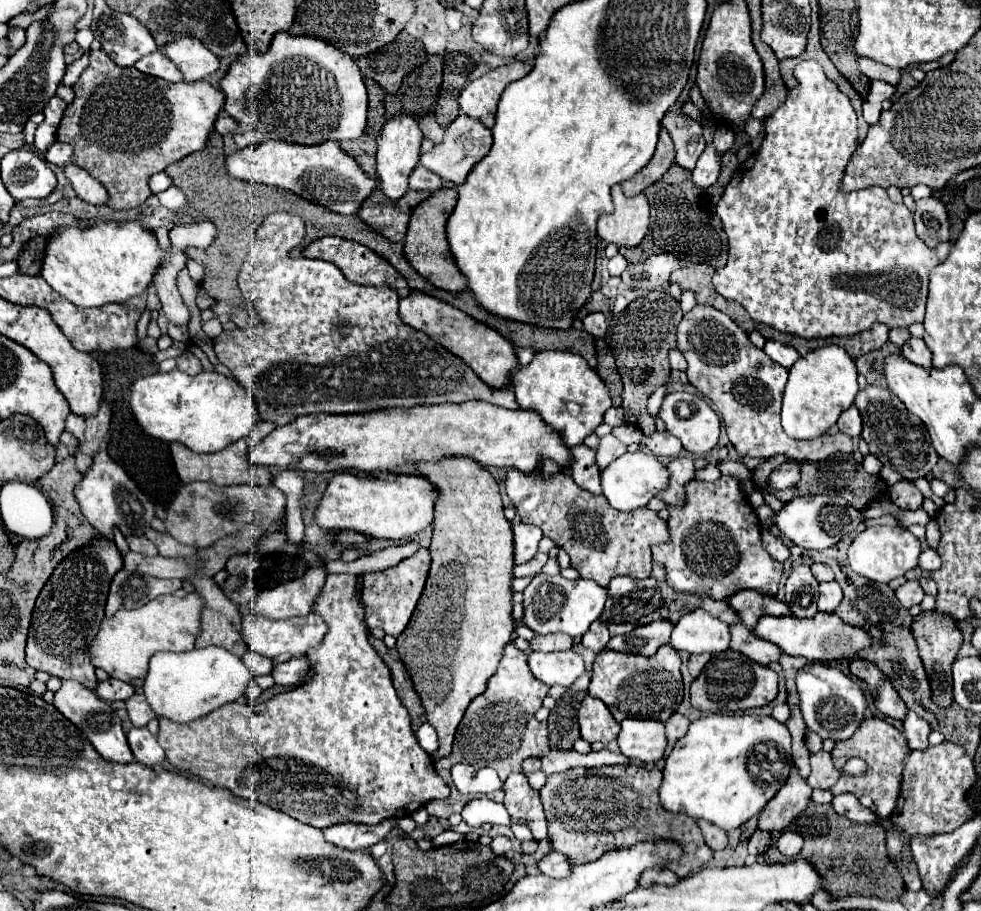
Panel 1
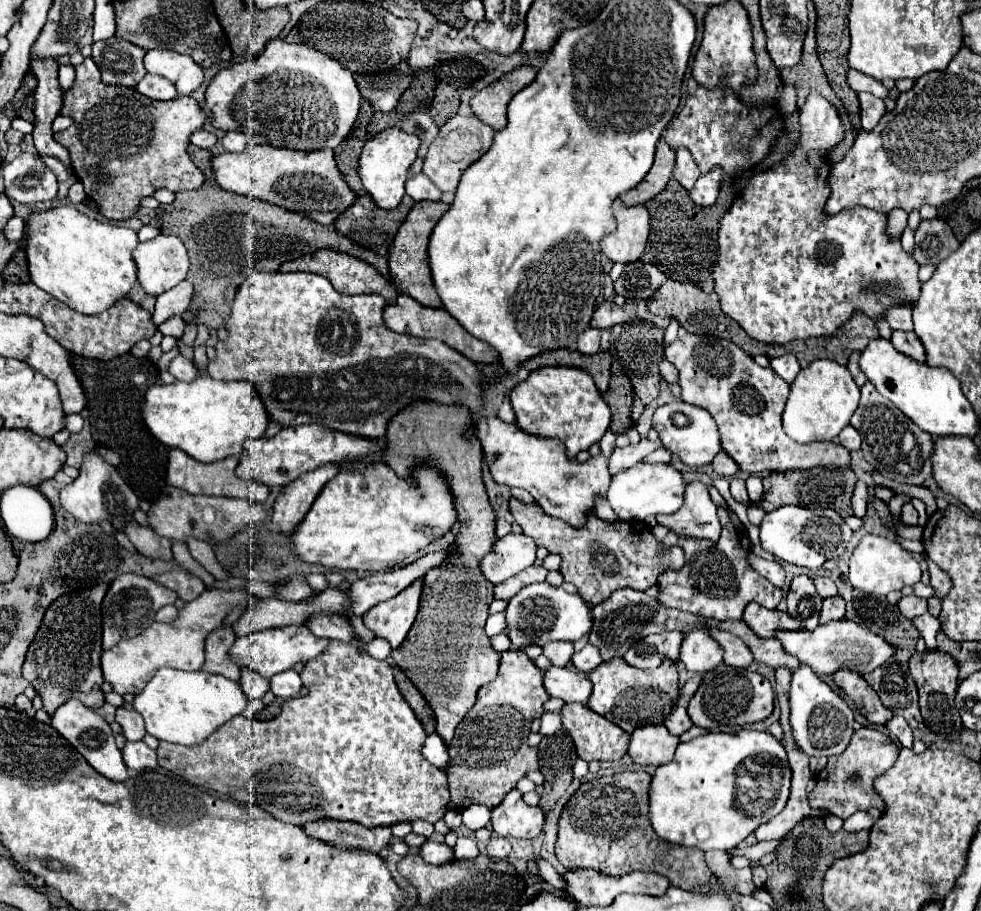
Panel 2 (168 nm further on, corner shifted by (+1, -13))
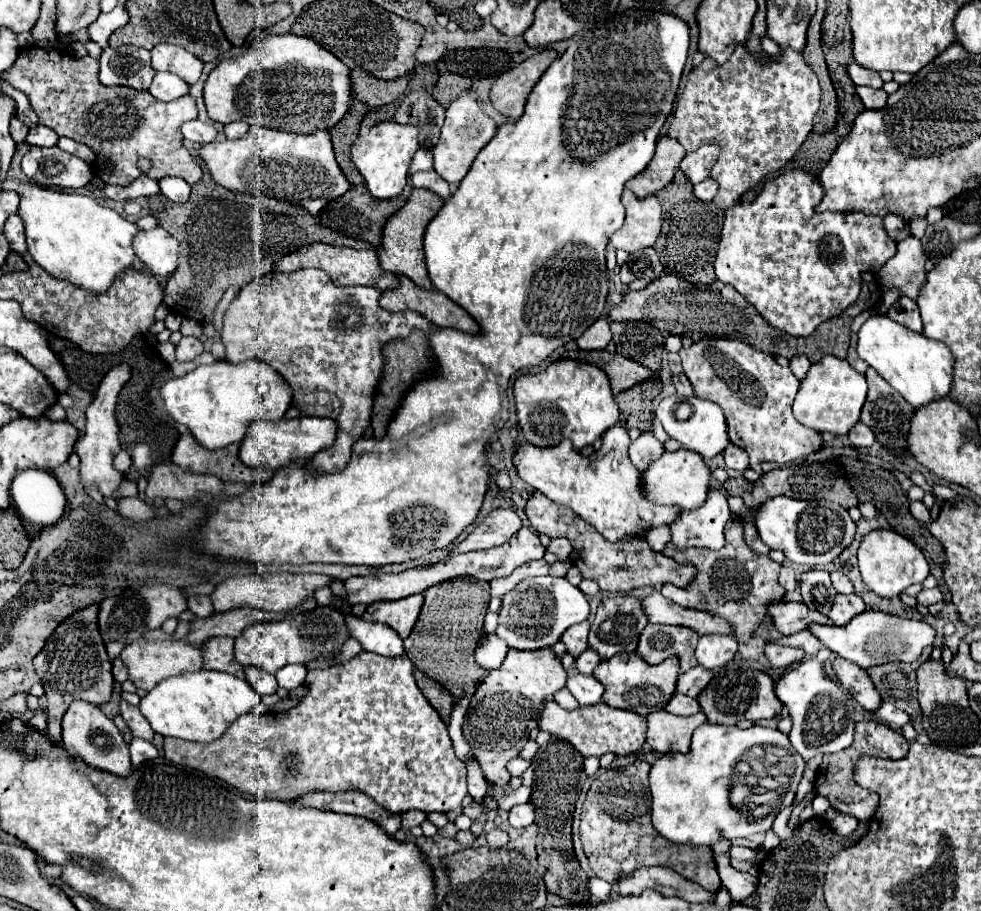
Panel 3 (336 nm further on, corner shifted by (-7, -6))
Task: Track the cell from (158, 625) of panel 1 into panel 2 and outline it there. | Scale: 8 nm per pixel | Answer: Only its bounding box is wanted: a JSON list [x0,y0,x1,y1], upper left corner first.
[101,589,251,695]

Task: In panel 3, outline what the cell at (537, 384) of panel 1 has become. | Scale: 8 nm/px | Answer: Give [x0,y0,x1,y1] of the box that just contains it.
[513,358,619,450]

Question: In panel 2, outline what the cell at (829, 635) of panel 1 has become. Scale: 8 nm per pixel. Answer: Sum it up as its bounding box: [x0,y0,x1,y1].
[775,619,893,675]

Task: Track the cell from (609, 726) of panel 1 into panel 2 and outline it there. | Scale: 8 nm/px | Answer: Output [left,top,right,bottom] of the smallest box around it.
[561,703,629,761]

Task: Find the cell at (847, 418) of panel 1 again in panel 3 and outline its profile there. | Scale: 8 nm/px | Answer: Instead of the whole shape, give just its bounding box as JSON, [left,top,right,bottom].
[849,422,875,448]

